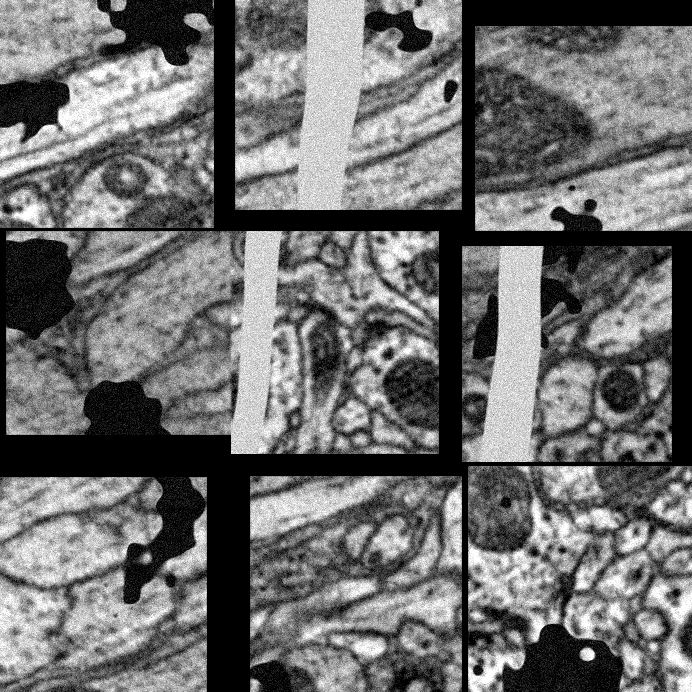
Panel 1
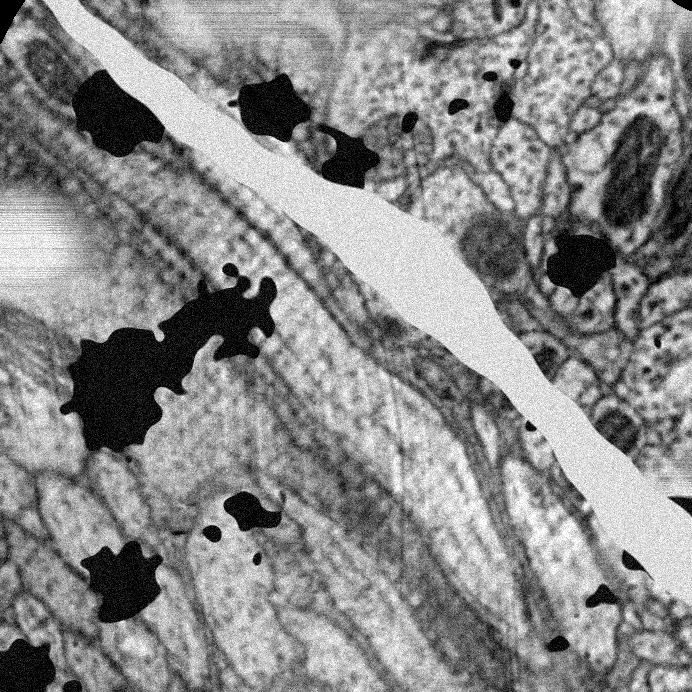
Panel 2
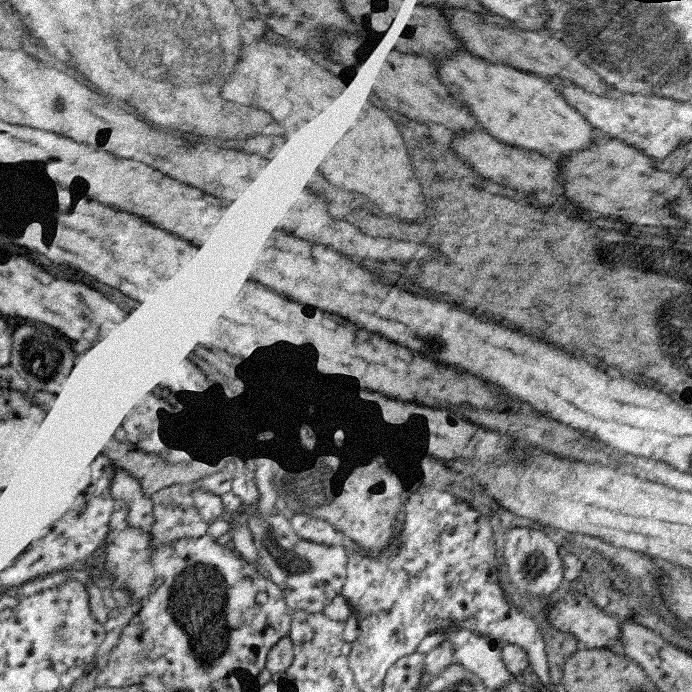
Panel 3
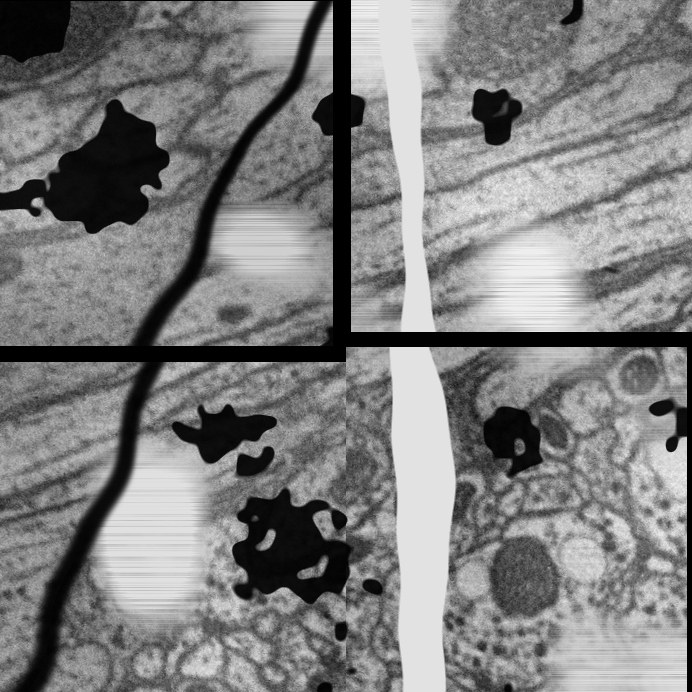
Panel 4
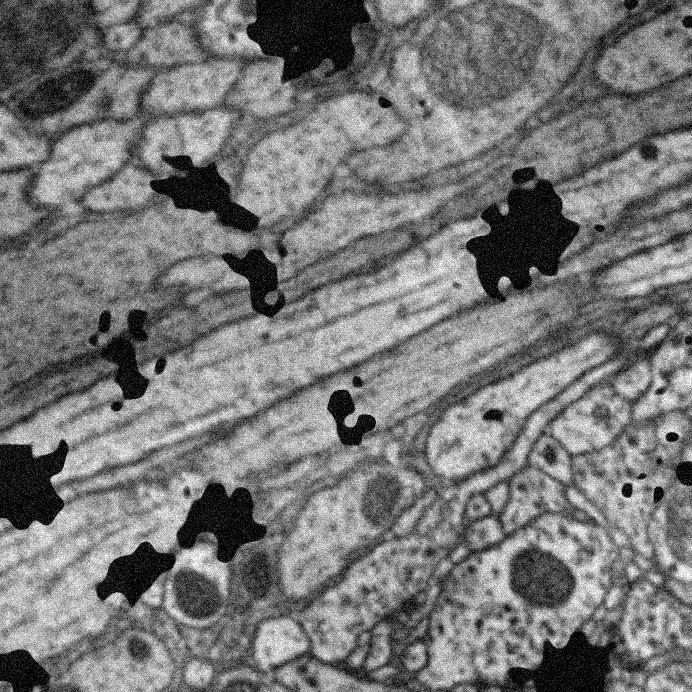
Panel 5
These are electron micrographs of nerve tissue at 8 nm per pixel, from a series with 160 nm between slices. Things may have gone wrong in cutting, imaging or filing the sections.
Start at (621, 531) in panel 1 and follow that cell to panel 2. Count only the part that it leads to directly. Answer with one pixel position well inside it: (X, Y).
(533, 240)

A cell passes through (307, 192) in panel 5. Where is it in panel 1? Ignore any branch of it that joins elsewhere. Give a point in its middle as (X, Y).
(146, 318)

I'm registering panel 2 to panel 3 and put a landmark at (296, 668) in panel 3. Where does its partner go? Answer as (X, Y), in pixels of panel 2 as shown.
(577, 87)

